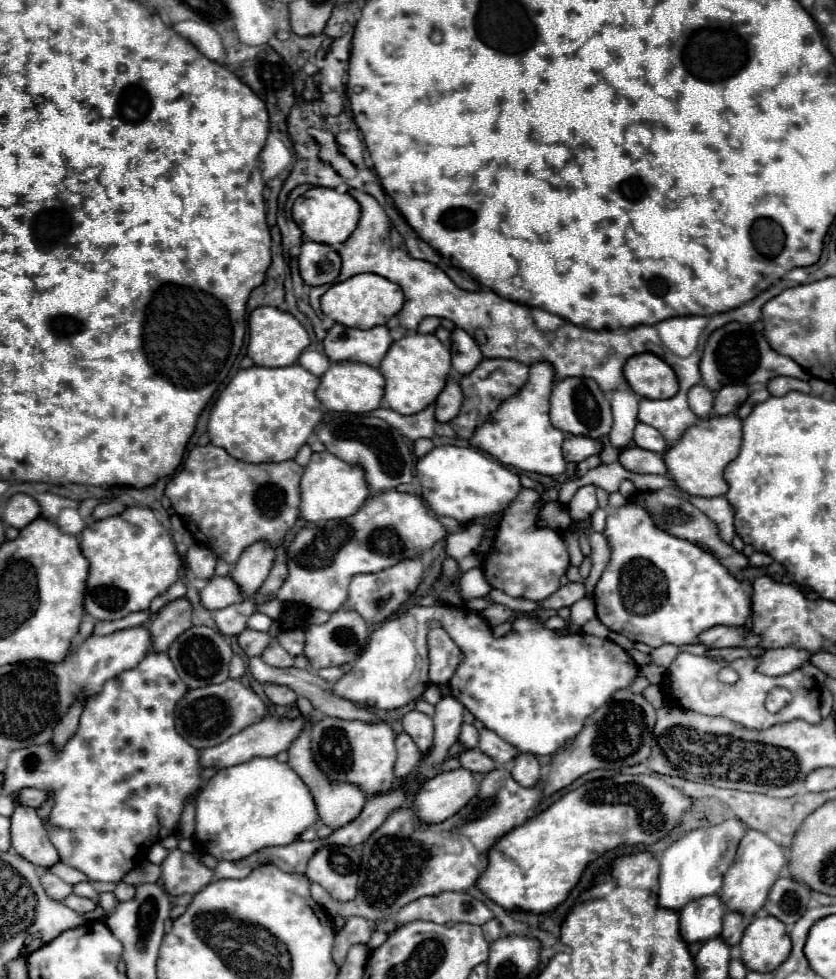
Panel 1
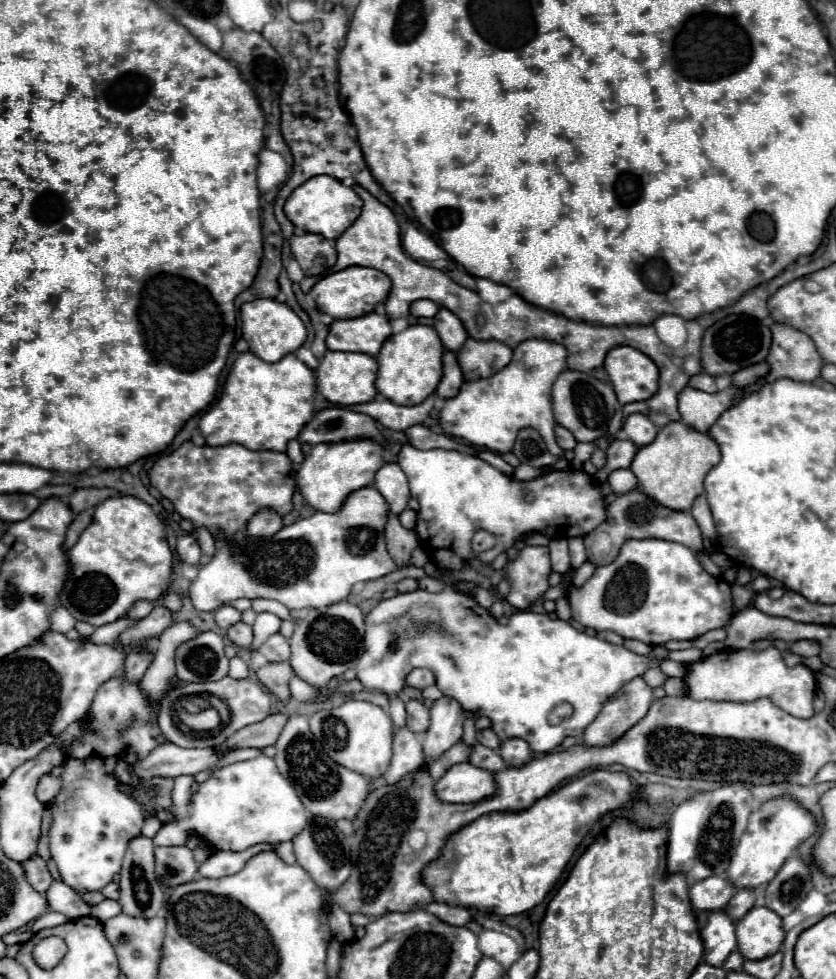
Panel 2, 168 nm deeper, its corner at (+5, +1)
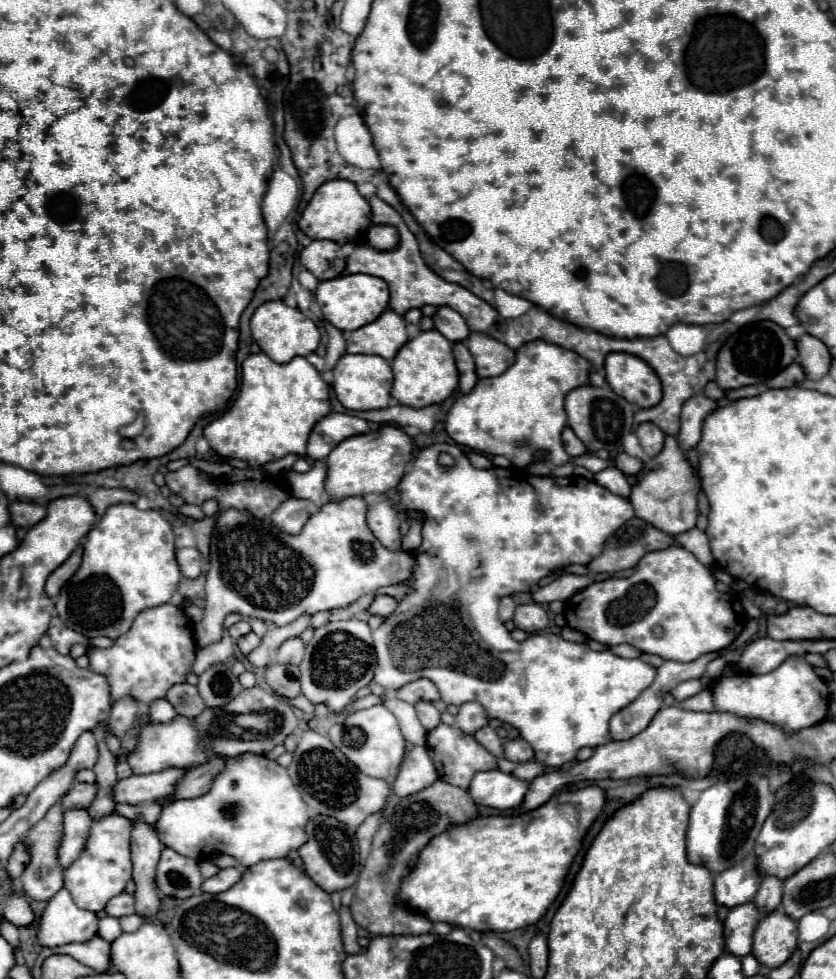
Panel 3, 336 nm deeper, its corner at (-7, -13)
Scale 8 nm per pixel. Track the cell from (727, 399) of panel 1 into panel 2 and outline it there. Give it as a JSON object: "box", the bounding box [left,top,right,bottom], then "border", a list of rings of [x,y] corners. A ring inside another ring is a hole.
{"box":[734,362,770,388],"border":[[[760,362],[760,364],[754,364],[754,366],[750,366],[750,368],[742,368],[742,370],[738,370],[738,372],[734,374],[734,386],[746,388],[746,386],[762,380],[762,378],[768,374],[768,370],[770,370],[768,362]]]}

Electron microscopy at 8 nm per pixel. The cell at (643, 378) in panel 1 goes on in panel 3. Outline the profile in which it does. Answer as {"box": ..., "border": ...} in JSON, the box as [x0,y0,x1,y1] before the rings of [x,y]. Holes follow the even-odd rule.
{"box":[604,352,662,408],"border":[[[614,352],[604,362],[610,388],[638,408],[652,408],[662,400],[662,382],[638,356]]]}

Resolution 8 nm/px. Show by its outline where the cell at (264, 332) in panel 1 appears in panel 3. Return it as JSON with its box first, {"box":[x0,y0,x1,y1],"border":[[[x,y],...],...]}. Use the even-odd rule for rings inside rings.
{"box":[250,300,320,362],"border":[[[282,300],[262,304],[250,320],[250,330],[260,350],[266,356],[274,358],[274,362],[290,362],[290,358],[296,358],[296,356],[308,356],[316,352],[320,344],[320,332],[314,326],[314,322],[308,320],[298,308],[288,308]]]}

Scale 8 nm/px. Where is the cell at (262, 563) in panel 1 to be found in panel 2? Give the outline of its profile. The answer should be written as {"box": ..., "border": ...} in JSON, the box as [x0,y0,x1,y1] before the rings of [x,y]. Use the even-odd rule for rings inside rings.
{"box":[248,508,282,538],"border":[[[262,508],[262,512],[256,512],[250,522],[248,522],[248,536],[262,536],[262,538],[270,538],[274,536],[280,528],[282,528],[282,516],[278,516],[278,512],[274,512],[272,508]]]}

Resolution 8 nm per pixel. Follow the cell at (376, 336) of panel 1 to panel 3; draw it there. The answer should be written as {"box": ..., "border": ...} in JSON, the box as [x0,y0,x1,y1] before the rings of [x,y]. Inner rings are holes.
{"box":[346,310,408,360],"border":[[[386,310],[376,322],[354,330],[346,342],[348,354],[374,354],[392,360],[394,354],[408,342],[406,320],[394,310]]]}

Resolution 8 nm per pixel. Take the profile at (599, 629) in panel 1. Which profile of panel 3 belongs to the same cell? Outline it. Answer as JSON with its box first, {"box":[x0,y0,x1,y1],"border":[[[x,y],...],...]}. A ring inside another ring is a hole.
{"box":[608,644,640,658],"border":[[[618,644],[614,648],[608,648],[608,650],[616,656],[622,656],[622,658],[638,658],[640,656],[640,652],[630,644]]]}

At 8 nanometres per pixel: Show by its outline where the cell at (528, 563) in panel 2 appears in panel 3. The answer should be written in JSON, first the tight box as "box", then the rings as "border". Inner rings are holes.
{"box":[512,604,548,634],"border":[[[522,604],[516,608],[512,620],[516,628],[532,634],[548,626],[548,612],[540,604]]]}

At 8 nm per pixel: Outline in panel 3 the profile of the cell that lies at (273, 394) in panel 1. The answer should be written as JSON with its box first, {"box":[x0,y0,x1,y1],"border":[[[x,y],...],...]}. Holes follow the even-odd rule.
{"box":[204,352,330,466],"border":[[[260,352],[244,360],[242,386],[234,404],[204,428],[204,438],[224,458],[262,466],[288,454],[306,456],[308,436],[326,414],[330,414],[330,388],[306,358],[276,364]]]}

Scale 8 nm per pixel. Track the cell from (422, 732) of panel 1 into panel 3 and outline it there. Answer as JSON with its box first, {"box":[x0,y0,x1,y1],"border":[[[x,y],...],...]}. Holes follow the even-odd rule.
{"box":[416,702,440,732],"border":[[[418,702],[416,706],[416,712],[418,712],[418,718],[422,722],[422,726],[430,732],[434,730],[438,724],[440,724],[440,712],[432,706],[432,702]]]}

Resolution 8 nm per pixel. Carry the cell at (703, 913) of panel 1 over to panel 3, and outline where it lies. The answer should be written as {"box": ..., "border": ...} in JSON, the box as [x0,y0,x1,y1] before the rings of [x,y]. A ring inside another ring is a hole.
{"box":[714,856,760,908],"border":[[[750,856],[742,866],[734,866],[734,870],[726,870],[726,874],[718,874],[718,878],[714,878],[716,904],[726,908],[746,904],[754,898],[758,886],[760,874],[756,870],[756,858]]]}

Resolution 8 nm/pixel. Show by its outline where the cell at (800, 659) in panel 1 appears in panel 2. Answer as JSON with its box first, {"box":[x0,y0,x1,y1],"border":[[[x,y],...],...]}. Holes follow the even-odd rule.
{"box":[790,640,820,656],"border":[[[798,640],[790,646],[790,652],[798,654],[798,656],[818,656],[820,644],[816,640]]]}

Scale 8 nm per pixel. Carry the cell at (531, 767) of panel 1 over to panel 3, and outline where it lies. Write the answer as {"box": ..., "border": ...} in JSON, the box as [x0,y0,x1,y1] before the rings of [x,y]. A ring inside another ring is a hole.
{"box":[504,738,534,764],"border":[[[516,738],[516,740],[506,740],[506,742],[504,742],[504,756],[506,756],[510,762],[522,764],[522,762],[534,760],[534,750],[532,750],[532,746],[530,746],[526,740]]]}

